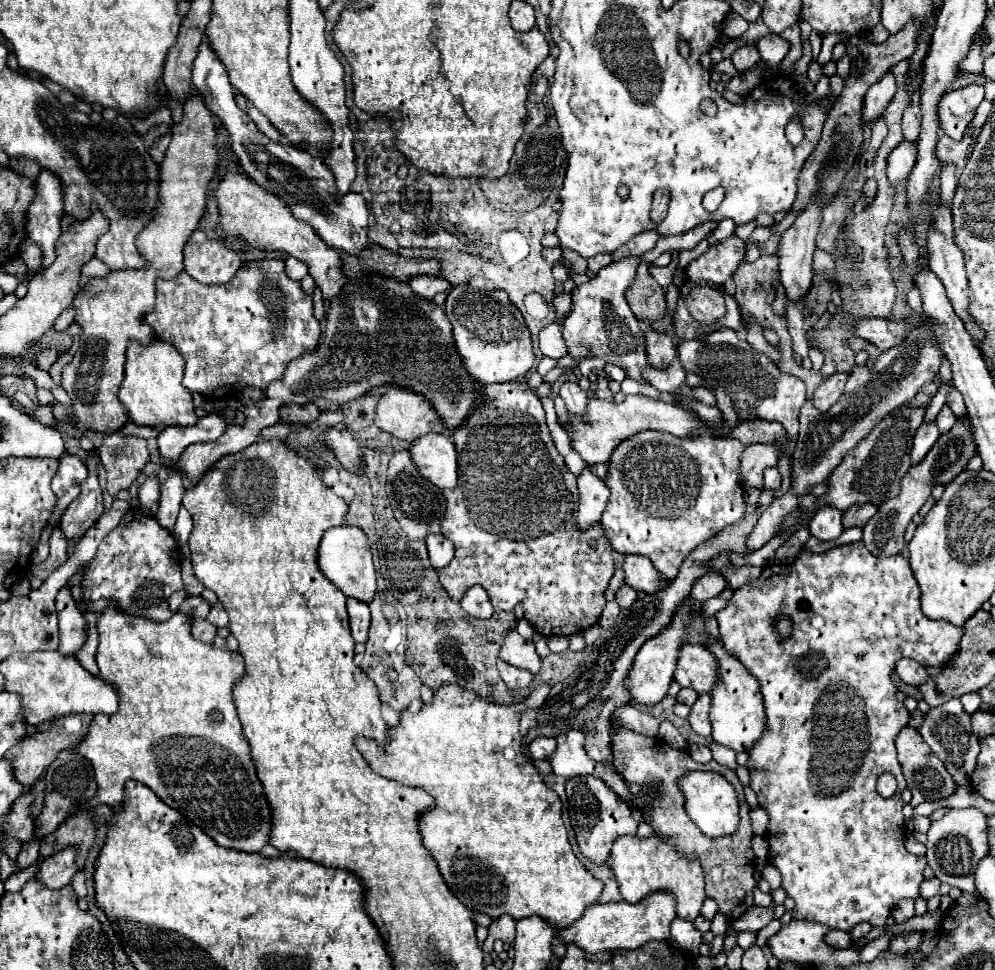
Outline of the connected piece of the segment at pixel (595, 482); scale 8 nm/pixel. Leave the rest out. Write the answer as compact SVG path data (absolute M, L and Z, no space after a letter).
M581 472L577 478L579 484L579 510L577 510L577 526L581 532L589 530L601 520L601 514L609 500L609 488L605 488L605 482L589 472Z

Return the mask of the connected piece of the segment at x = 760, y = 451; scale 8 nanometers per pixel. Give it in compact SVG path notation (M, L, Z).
M751 444L741 458L741 484L745 490L763 488L763 470L777 466L779 444Z

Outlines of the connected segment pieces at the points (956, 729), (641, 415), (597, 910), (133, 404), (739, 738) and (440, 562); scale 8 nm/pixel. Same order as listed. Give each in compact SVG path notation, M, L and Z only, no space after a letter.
M957 698L945 702L941 706L929 708L929 712L925 714L925 722L919 726L919 734L929 744L929 748L935 752L935 756L943 760L945 768L949 770L949 774L957 786L971 782L971 774L975 772L975 766L977 766L979 738L973 734L971 718L963 710L963 706Z
M627 396L625 402L601 402L597 398L591 398L587 404L585 414L569 414L569 426L573 430L571 436L571 448L587 462L607 462L613 448L625 440L625 436L631 436L633 432L641 430L661 430L675 436L689 436L695 426L703 424L693 412L683 410L677 404L665 404L661 400L651 400L645 396Z
M653 892L643 902L629 904L625 900L621 902L609 902L609 904L593 904L585 910L585 914L575 920L571 926L567 926L563 932L559 930L557 936L563 940L563 944L575 944L587 954L599 954L599 952L615 952L615 950L635 950L651 940L667 940L669 938L669 924L675 918L673 908L673 896L669 892Z
M135 340L129 342L125 380L123 380L121 390L119 390L119 400L125 404L125 408L129 412L129 420L139 424L139 426L169 426L169 424L189 426L189 424L195 424L197 416L195 416L191 392L181 384L183 370L185 370L185 360L177 352L177 348L173 348L173 344L169 344L165 340L153 340L153 344L147 344L147 346L143 346Z
M709 636L705 648L719 662L719 678L715 682L715 688L711 690L711 710L709 710L713 740L727 748L733 748L735 752L749 750L765 730L765 708L763 708L763 696L759 692L759 682L757 678L753 678L753 674L749 674L749 670L739 662L739 658L723 646L723 642Z
M433 534L433 536L427 536L427 550L429 550L429 558L431 558L431 564L433 568L445 568L451 558L453 558L453 544L441 536L441 534Z

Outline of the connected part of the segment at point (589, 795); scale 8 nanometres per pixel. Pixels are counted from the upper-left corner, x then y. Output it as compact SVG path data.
M595 776L573 778L567 782L567 798L569 798L569 816L575 832L577 846L585 858L595 864L607 864L613 842L623 834L635 834L637 822L631 816L631 808L619 794L611 788L605 788L605 782Z

